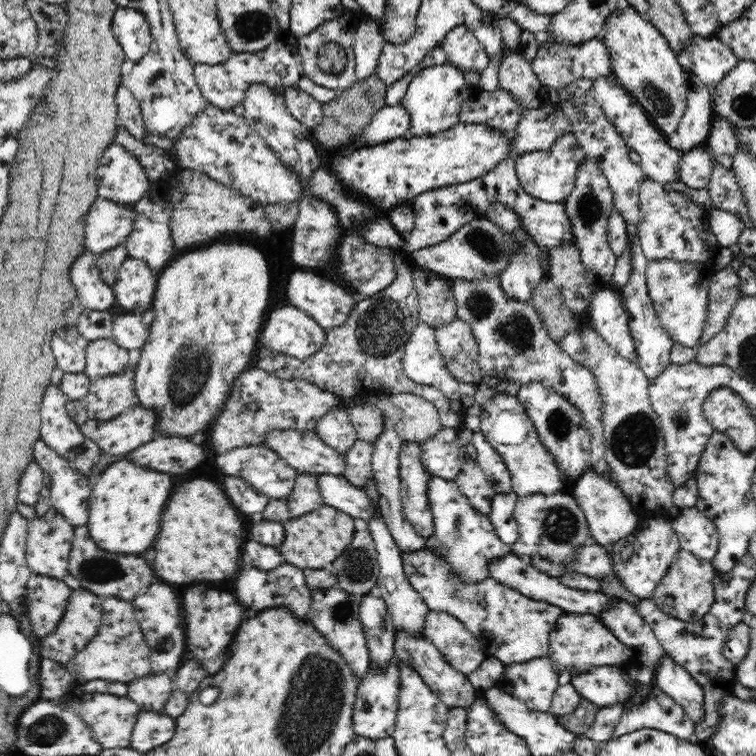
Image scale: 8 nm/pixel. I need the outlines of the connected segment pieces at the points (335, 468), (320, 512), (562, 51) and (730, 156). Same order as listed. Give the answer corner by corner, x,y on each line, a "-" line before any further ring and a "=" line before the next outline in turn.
274,430
266,434
263,444
302,473
342,475
345,469
345,455
324,443
315,431
=
322,505
316,510
282,523
284,525
284,539
282,546
278,546
278,553
282,553
284,562
301,569
324,569
328,562
334,562
346,546
352,542
356,529
354,517
330,505
=
592,38
588,42
582,42
582,44
567,44
567,42
549,44
547,40
539,42
536,57
530,62
530,65
532,65
532,72
536,73
536,77
540,79
540,83
543,84
544,88
547,86
550,88
560,88
560,86
566,86
582,77
593,81
595,78
612,74
608,47
604,44
602,38
=
716,112
712,114
712,126
708,132
706,146
714,155
715,162
733,171
734,156
737,154
739,141
733,133
730,122

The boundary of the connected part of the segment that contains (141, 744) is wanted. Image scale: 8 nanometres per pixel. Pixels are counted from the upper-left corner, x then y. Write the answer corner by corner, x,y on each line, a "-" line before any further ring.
140,712
134,725
134,734
130,746
138,752
150,752
152,748
162,746
174,734
174,718
156,712

